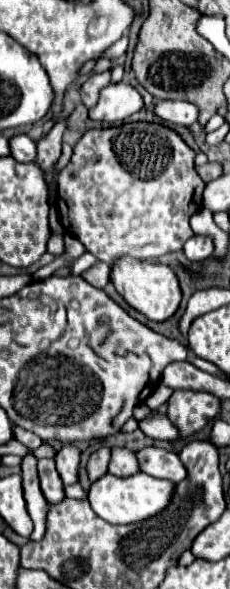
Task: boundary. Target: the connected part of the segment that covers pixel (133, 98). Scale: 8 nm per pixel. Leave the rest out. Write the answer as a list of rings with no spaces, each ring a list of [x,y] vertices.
[[[127,83],[107,85],[101,91],[99,103],[93,109],[89,109],[89,119],[107,123],[125,121],[129,115],[135,113],[135,105],[143,107],[143,99],[131,85]]]

